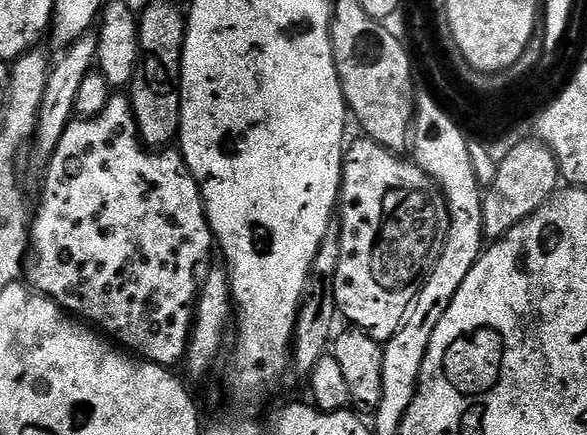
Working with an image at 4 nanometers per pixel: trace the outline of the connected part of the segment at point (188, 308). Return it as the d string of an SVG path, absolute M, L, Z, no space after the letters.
M115 93L105 105L105 109L97 113L97 117L79 119L67 126L46 167L47 180L43 183L43 200L39 203L39 212L36 215L34 212L33 222L29 227L29 262L25 267L25 275L30 286L52 299L72 316L94 325L100 332L110 336L120 348L134 353L138 358L146 359L149 363L160 363L168 369L174 368L174 363L182 364L195 321L195 301L199 298L199 266L206 261L211 247L213 251L213 236L207 223L203 192L199 190L199 182L193 177L182 154L175 149L148 149L139 137L139 126L131 108L130 98L126 94Z

